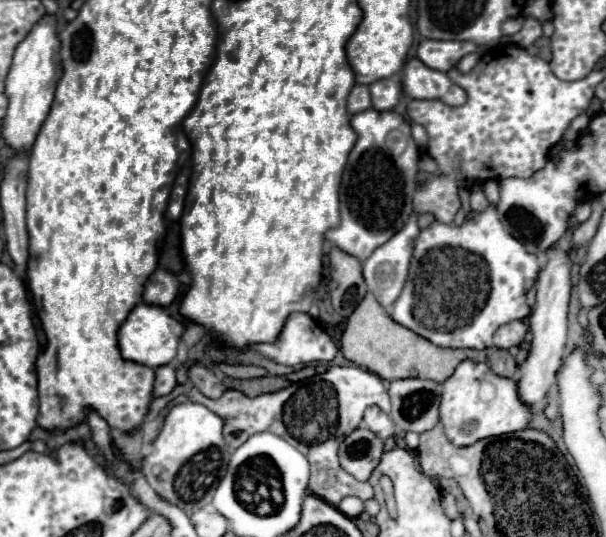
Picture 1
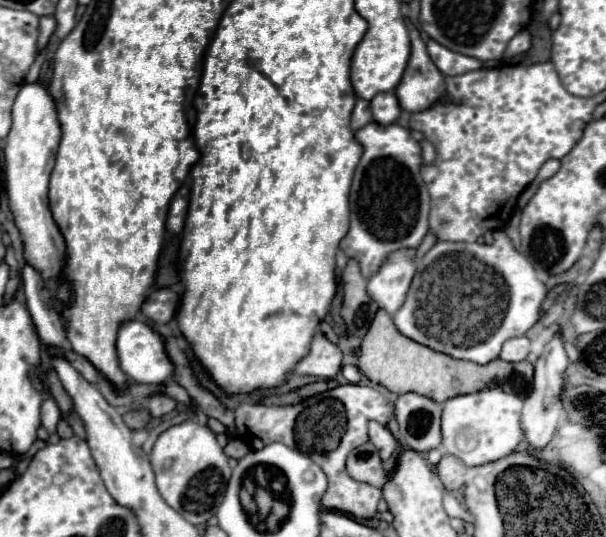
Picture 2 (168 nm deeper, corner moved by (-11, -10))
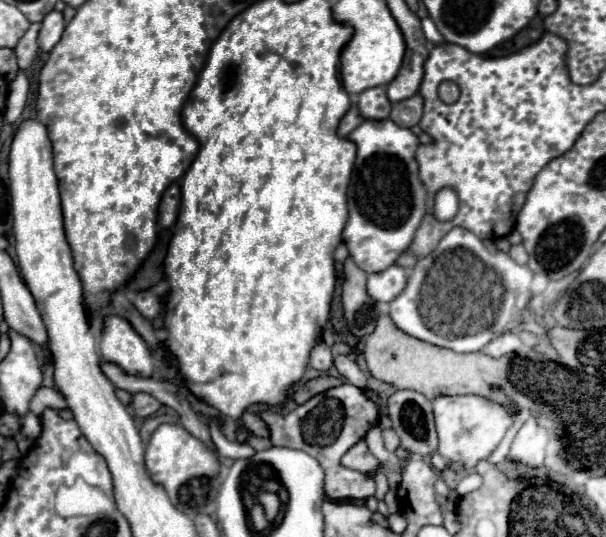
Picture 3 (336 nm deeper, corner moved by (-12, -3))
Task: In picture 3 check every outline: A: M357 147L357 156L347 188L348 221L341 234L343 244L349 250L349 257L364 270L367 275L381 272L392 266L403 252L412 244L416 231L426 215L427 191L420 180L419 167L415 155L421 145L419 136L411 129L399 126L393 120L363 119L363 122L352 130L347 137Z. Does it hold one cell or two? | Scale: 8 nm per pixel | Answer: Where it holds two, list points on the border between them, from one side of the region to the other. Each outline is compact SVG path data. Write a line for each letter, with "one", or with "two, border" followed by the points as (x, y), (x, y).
A: one

